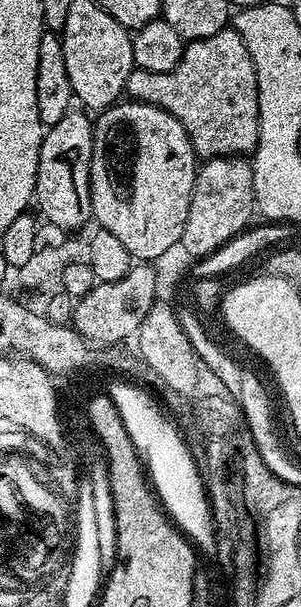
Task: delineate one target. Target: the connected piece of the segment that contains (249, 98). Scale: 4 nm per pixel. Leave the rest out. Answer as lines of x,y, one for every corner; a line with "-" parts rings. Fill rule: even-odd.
233,27
217,31
217,35
209,35
205,39
187,41
183,46
181,63
177,63
173,71
150,73
136,68
129,75
125,93
128,98
169,111
169,115
173,115
173,119
177,119
177,123
185,127
195,149
196,158
251,155
259,146
257,71
249,55
249,47
245,47
245,39
241,39
241,35

